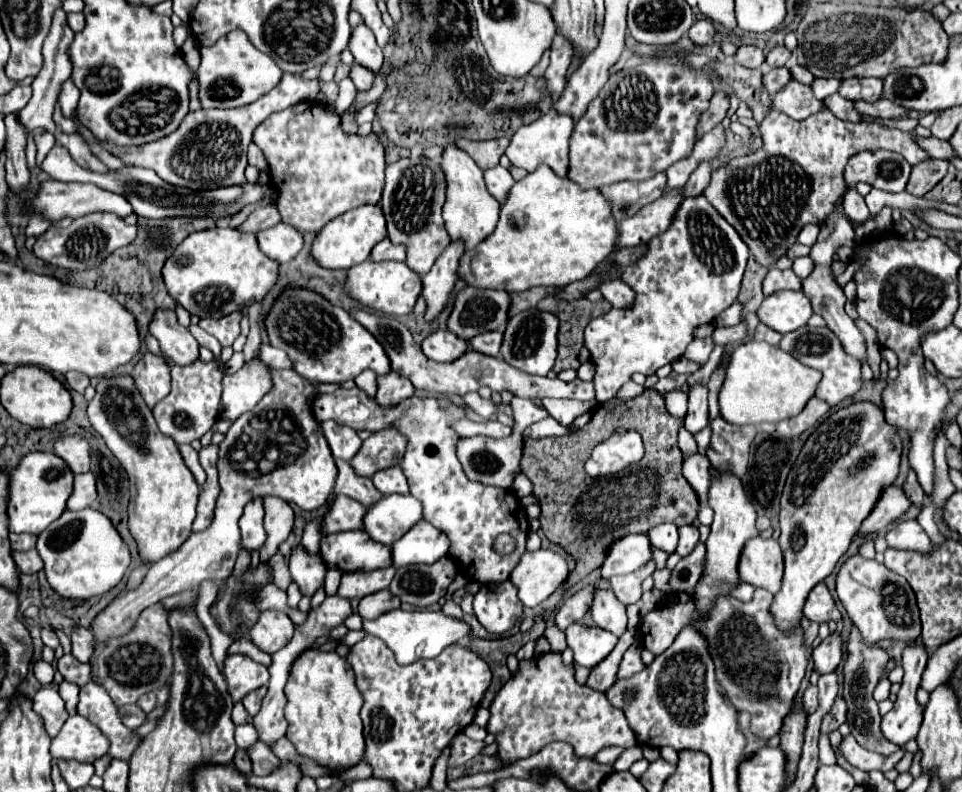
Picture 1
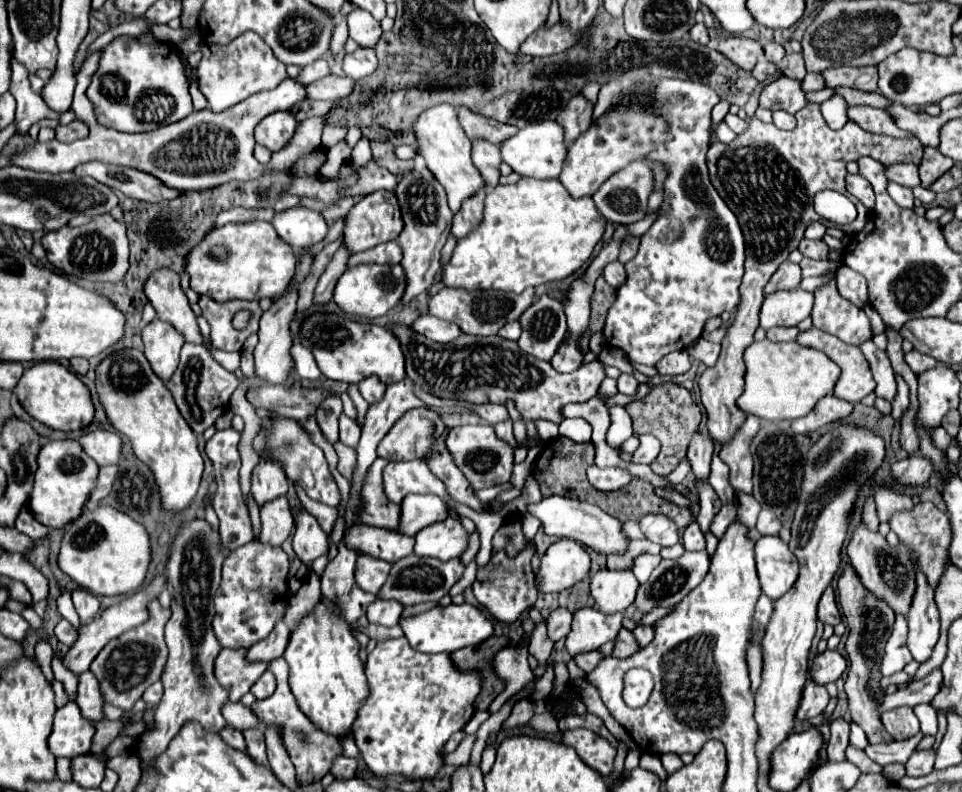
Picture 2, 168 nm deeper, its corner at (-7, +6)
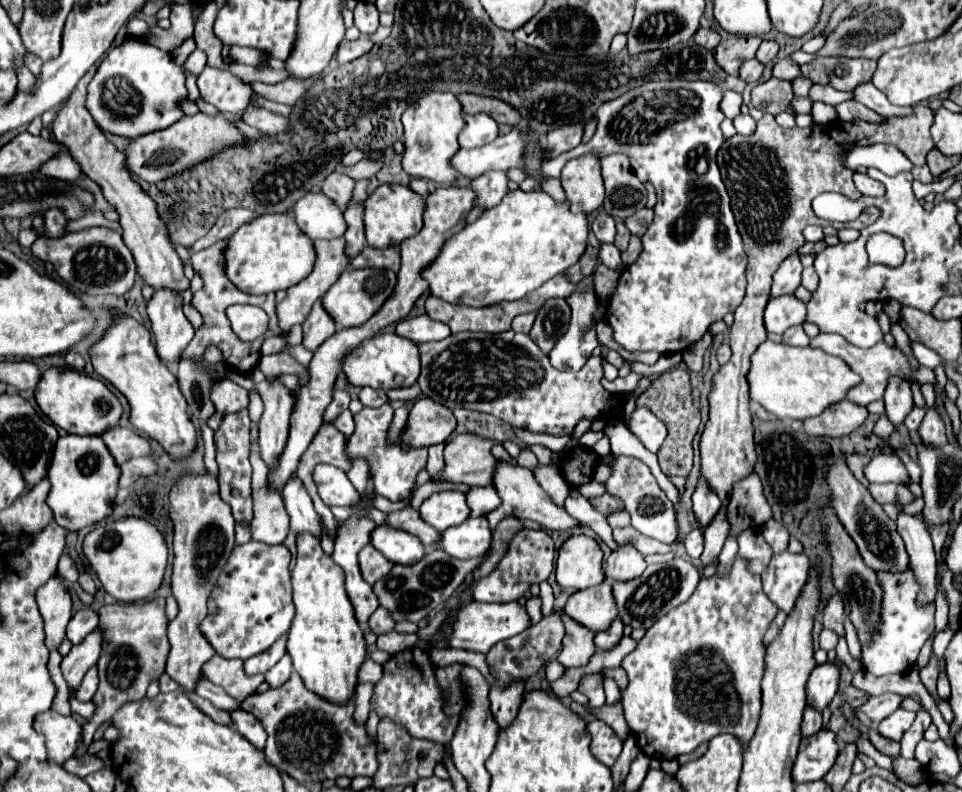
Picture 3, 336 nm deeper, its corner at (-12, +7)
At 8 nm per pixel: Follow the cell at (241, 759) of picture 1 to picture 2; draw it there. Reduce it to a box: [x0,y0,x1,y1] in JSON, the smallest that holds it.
[220,725,246,751]

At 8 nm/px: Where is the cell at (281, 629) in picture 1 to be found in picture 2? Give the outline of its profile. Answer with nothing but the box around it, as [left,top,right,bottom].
[246,621,290,665]

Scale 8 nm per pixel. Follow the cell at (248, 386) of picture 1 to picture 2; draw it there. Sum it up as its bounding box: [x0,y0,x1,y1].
[254,253,314,383]

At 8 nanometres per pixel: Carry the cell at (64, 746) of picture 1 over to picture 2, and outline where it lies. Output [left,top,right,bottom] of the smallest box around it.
[48,703,94,757]

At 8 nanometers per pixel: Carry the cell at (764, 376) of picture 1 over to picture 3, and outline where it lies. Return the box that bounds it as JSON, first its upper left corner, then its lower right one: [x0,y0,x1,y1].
[747,340,861,420]

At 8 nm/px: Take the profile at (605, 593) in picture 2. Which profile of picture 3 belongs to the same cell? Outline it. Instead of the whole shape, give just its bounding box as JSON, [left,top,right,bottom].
[605,546,645,582]

